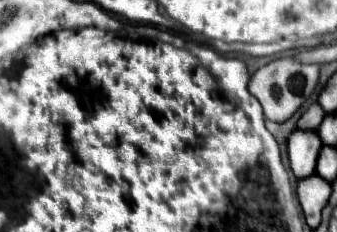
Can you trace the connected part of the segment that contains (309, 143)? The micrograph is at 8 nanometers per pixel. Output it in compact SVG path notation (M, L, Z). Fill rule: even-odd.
M297 129L291 133L287 157L297 179L307 179L315 175L315 163L317 163L319 151L321 151L321 141L315 131L303 133Z

